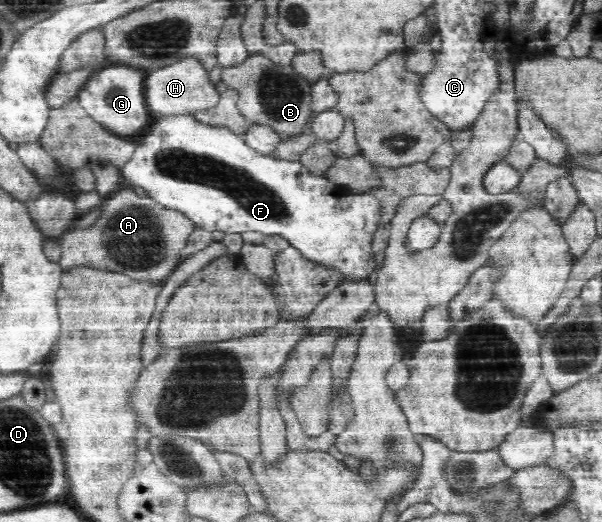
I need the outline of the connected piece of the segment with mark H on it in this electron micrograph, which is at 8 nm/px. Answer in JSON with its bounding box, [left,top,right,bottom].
[145,56,220,115]

